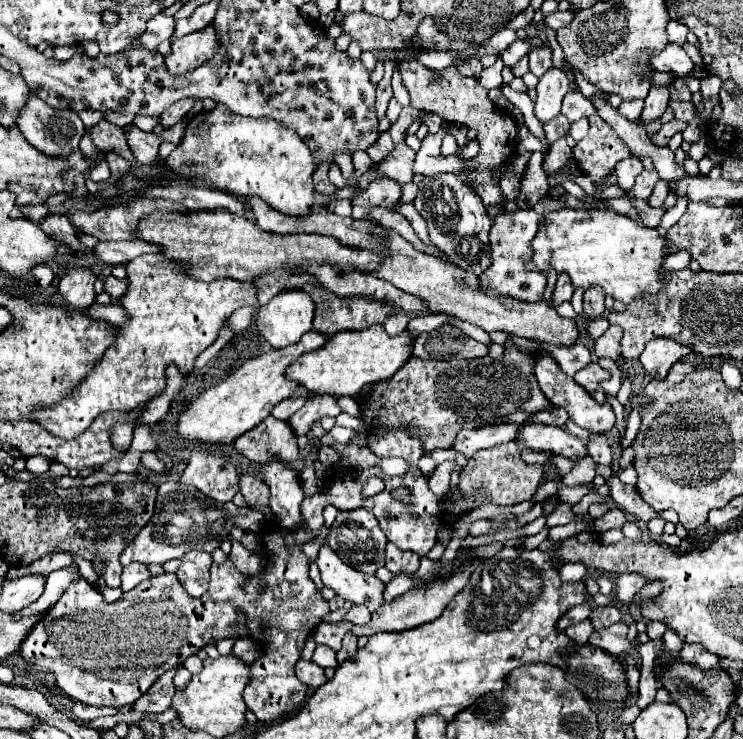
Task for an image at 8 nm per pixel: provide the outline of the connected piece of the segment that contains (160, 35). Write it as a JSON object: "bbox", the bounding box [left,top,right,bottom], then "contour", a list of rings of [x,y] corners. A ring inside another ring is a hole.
{"bbox":[140,12,176,50],"contour":[[[162,12],[148,22],[148,30],[140,36],[140,42],[144,42],[144,46],[148,46],[148,50],[156,50],[156,46],[160,42],[170,40],[170,36],[174,34],[174,26],[176,26],[174,18],[166,16]]]}

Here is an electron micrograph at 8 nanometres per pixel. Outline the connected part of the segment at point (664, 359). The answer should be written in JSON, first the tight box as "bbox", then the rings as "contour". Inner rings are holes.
{"bbox":[640,338,688,380],"contour":[[[654,338],[640,354],[640,364],[652,378],[662,380],[670,366],[688,354],[688,346],[680,346],[680,342],[672,342],[670,338]]]}

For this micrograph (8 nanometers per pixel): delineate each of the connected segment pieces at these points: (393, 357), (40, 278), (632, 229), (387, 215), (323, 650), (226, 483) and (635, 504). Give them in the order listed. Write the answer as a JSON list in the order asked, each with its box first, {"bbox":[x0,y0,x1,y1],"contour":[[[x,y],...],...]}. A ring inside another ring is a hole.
[{"bbox":[288,326,412,396],"contour":[[[370,326],[368,330],[358,332],[340,332],[328,338],[328,342],[312,352],[302,354],[288,366],[288,380],[306,388],[310,394],[336,394],[336,396],[356,396],[358,390],[366,384],[380,382],[390,378],[408,362],[412,356],[412,338],[410,334],[388,336],[382,326]]]},{"bbox":[32,264,54,288],"contour":[[[36,264],[36,268],[32,268],[32,274],[34,274],[36,282],[42,288],[48,288],[52,284],[52,280],[54,280],[54,274],[52,274],[52,270],[46,264]]]},{"bbox":[526,210,668,304],"contour":[[[558,210],[544,214],[530,248],[532,260],[530,264],[526,264],[526,270],[536,270],[542,274],[548,274],[548,270],[556,270],[556,274],[566,272],[574,288],[588,290],[592,286],[600,286],[608,296],[626,304],[634,300],[636,294],[654,294],[656,290],[660,290],[660,274],[664,274],[660,268],[668,254],[664,250],[664,238],[658,236],[656,228],[642,228],[628,216],[614,210]]]},{"bbox":[369,207,447,261],"contour":[[[376,207],[372,209],[369,219],[378,222],[381,226],[396,230],[398,234],[410,242],[417,250],[428,255],[433,255],[447,261],[447,256],[440,251],[436,246],[427,247],[416,235],[411,224],[398,212],[392,212],[384,207]]]},{"bbox":[314,646,338,668],"contour":[[[316,646],[316,652],[314,652],[314,662],[322,668],[336,668],[338,662],[336,662],[336,652],[334,650],[328,650],[328,646]]]},{"bbox":[180,450,240,502],"contour":[[[198,450],[190,454],[188,468],[184,470],[180,480],[198,488],[202,494],[216,502],[230,502],[240,490],[238,472],[228,460]]]},{"bbox":[596,465,660,522],"contour":[[[598,465],[596,474],[603,476],[608,486],[610,486],[610,496],[612,500],[624,510],[624,512],[630,512],[634,516],[638,516],[640,520],[644,522],[650,522],[654,518],[660,518],[660,514],[648,506],[636,492],[634,486],[628,486],[628,484],[622,484],[618,480],[618,476],[614,474],[610,466]]]}]

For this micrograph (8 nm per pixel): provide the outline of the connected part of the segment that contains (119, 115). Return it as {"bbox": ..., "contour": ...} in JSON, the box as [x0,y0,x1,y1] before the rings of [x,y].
{"bbox":[104,111,135,127],"contour":[[[109,111],[105,113],[104,118],[120,127],[124,127],[125,125],[132,124],[135,118],[135,115],[127,113],[127,112],[114,112]]]}

